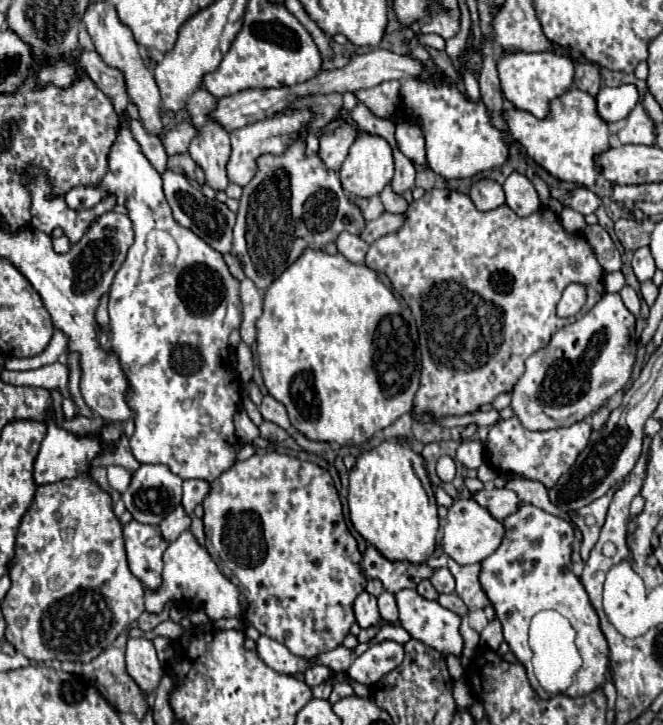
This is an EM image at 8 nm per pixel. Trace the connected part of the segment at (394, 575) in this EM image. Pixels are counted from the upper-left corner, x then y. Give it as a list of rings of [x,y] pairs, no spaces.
[[[368,547],[364,553],[362,569],[368,579],[380,579],[384,589],[396,593],[400,589],[416,589],[416,585],[424,579],[432,577],[432,567],[428,563],[414,565],[404,561],[388,561],[380,551]]]

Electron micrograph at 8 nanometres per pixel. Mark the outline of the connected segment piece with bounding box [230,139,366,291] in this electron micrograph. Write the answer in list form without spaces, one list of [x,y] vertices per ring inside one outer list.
[[[294,139],[280,155],[260,155],[252,181],[242,187],[230,253],[240,261],[244,275],[262,291],[306,247],[322,249],[326,243],[336,241],[342,231],[362,233],[366,227],[360,207],[344,193],[338,171],[328,169],[318,153],[306,155],[304,151],[306,141]]]

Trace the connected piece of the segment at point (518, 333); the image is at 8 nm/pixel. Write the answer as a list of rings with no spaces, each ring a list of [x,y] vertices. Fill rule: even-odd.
[[[430,189],[422,199],[412,201],[406,211],[406,223],[402,225],[402,229],[396,233],[390,233],[386,237],[380,237],[378,241],[374,241],[370,245],[370,251],[366,255],[366,265],[370,269],[376,269],[376,271],[388,275],[388,279],[392,281],[392,287],[404,297],[406,305],[412,309],[412,315],[416,317],[416,325],[418,325],[418,333],[420,333],[422,377],[420,377],[420,389],[414,397],[414,413],[432,411],[436,417],[474,413],[474,411],[478,411],[480,405],[492,403],[496,395],[510,393],[512,387],[516,385],[516,381],[520,379],[520,375],[524,373],[526,357],[544,349],[550,343],[552,335],[560,327],[564,327],[564,325],[576,321],[578,317],[582,317],[584,313],[588,313],[598,303],[600,289],[604,289],[604,283],[602,283],[604,269],[598,265],[590,243],[586,241],[586,237],[582,233],[568,233],[562,227],[560,217],[552,209],[542,207],[542,209],[538,209],[538,213],[532,213],[528,217],[518,217],[508,205],[500,205],[498,209],[492,209],[492,211],[478,211],[468,195],[464,195],[460,191],[452,191],[452,189]],[[574,281],[592,281],[592,295],[588,295],[588,303],[582,307],[582,311],[578,315],[574,315],[570,319],[562,319],[556,315],[556,305],[560,301],[562,291]]]

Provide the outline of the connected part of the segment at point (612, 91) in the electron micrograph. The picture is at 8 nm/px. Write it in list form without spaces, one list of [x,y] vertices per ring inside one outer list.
[[[620,85],[620,87],[602,87],[596,95],[598,101],[598,113],[604,117],[604,121],[614,123],[624,117],[636,107],[640,101],[636,85]]]

